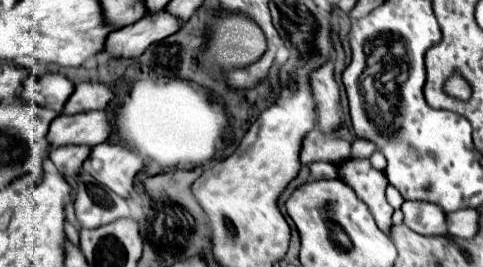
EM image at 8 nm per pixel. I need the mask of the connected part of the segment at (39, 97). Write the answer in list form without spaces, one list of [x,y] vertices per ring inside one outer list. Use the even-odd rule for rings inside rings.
[[[60,73],[28,75],[28,79],[24,79],[24,91],[20,99],[26,103],[48,107],[60,115],[72,91],[74,91],[74,85]]]

